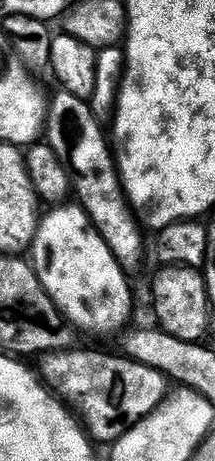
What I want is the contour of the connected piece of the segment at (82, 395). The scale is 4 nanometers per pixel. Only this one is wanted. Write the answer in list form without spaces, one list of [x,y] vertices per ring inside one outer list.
[[[64,350],[44,355],[42,377],[73,405],[92,441],[114,445],[134,424],[167,399],[169,381],[156,368],[122,354],[110,356],[107,352],[79,351]]]

